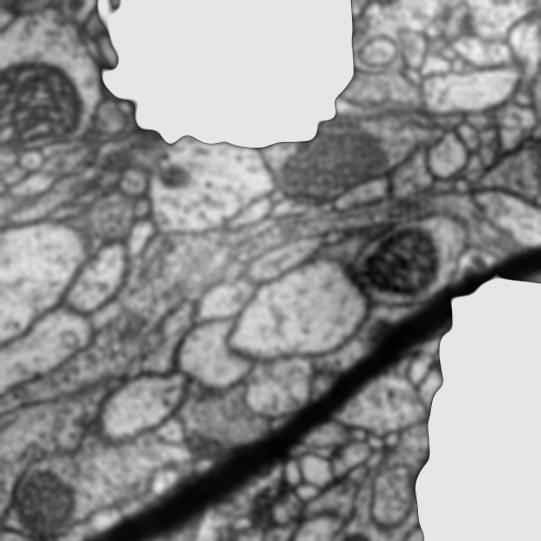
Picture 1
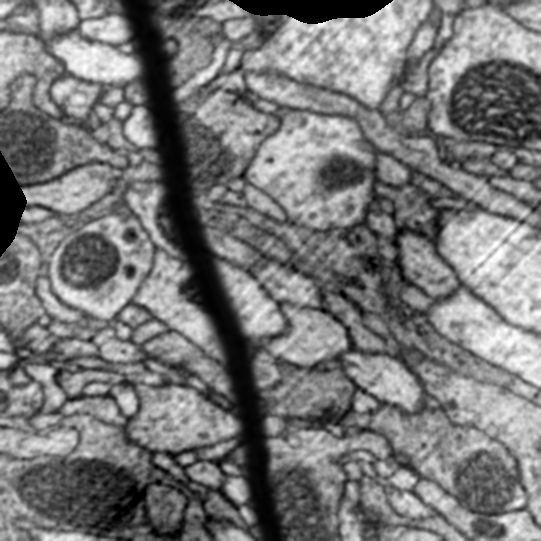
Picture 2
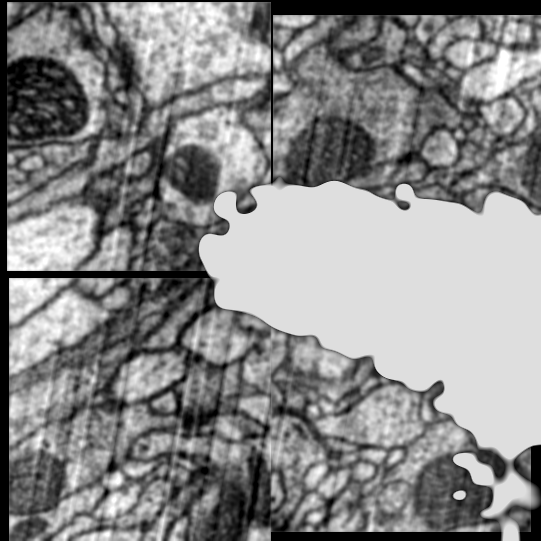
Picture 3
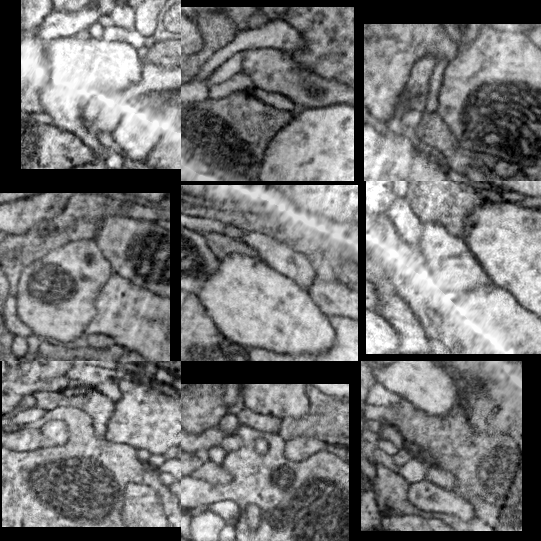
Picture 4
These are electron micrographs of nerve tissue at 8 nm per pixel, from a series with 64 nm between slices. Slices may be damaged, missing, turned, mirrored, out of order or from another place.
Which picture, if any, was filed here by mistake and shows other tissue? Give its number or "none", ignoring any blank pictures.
none

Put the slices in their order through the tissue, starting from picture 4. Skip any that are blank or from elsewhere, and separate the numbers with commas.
4, 1, 2, 3

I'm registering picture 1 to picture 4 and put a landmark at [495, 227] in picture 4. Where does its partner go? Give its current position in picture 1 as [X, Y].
[46, 250]

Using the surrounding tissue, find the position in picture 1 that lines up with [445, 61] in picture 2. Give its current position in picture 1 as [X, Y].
[84, 63]

